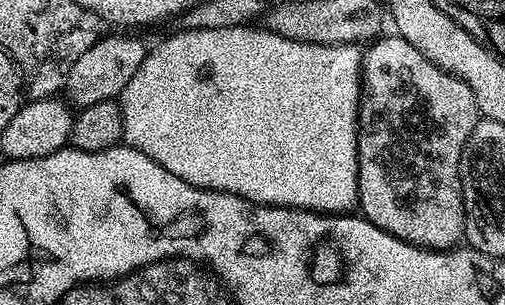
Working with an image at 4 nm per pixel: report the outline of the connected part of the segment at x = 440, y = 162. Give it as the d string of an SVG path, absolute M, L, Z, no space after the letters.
M382 35L372 42L363 53L363 84L361 86L361 105L357 108L357 204L360 216L365 220L375 223L383 231L395 235L395 239L403 239L421 249L455 249L462 244L465 236L465 200L461 194L461 176L459 163L461 152L471 135L475 131L479 120L475 95L471 95L471 87L447 71L435 67L407 39L396 35Z

